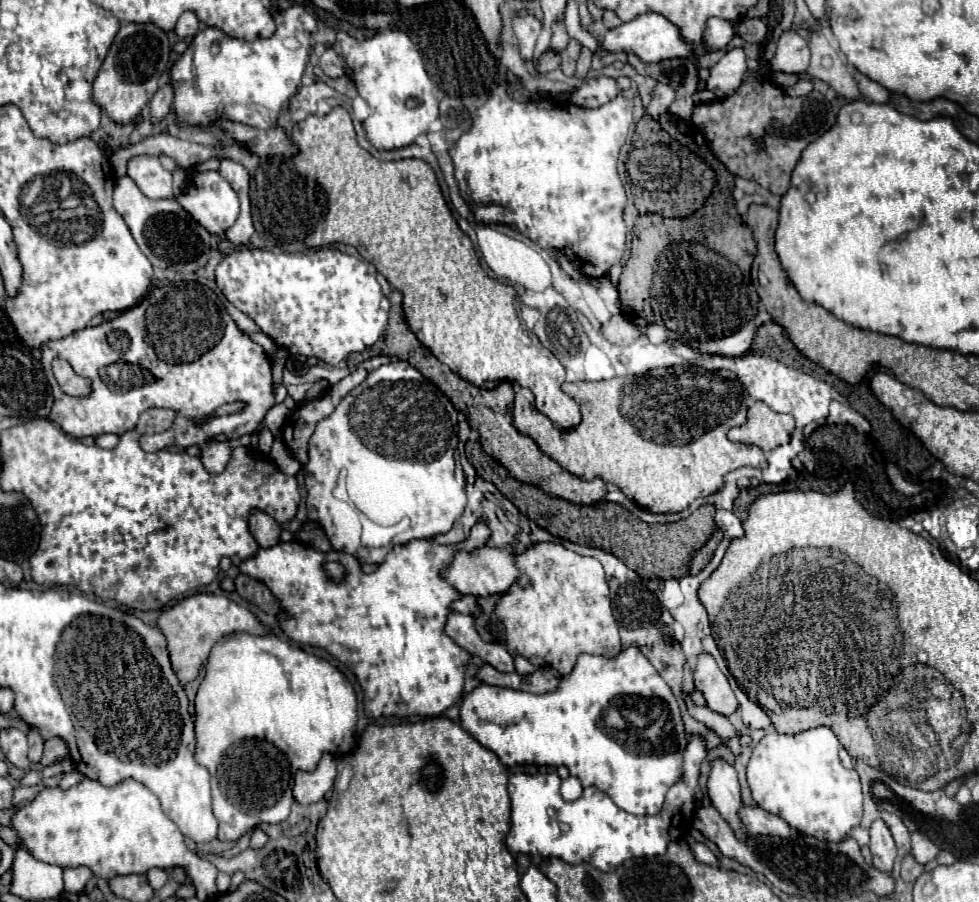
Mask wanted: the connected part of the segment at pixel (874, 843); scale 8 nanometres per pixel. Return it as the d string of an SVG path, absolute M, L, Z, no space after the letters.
M874 821L870 827L870 851L872 851L872 863L878 871L890 873L896 857L896 845L894 839L884 825L884 821Z

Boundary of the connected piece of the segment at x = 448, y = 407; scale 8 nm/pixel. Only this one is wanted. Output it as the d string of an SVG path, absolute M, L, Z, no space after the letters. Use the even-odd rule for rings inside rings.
M390 361L386 365L380 365L378 369L370 371L368 377L340 401L332 415L328 415L316 425L310 437L308 461L302 467L304 485L308 491L308 517L324 529L332 549L350 553L360 563L382 563L384 555L390 551L364 545L364 519L372 519L374 523L386 527L408 519L408 529L394 535L391 546L386 547L406 545L412 539L432 539L436 535L448 533L466 507L466 477L462 473L462 465L458 465L454 457L456 445L458 411L454 409L450 399L408 361ZM340 477L344 479L344 487L350 495L350 501L342 501L332 495L332 487Z

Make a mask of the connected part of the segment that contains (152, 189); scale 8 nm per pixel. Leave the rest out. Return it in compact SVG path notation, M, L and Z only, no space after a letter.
M134 157L128 163L128 175L136 181L140 191L152 199L172 197L172 175L162 167L158 157Z

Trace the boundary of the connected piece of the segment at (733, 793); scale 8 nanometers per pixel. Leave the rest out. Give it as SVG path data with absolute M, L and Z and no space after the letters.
M722 759L714 761L710 777L708 777L708 793L710 793L712 805L720 811L720 815L730 825L738 841L746 841L750 835L738 815L742 807L742 795L740 795L740 783L738 783L736 769Z

